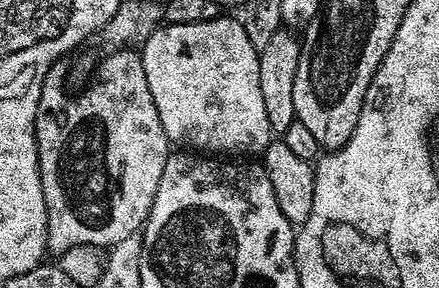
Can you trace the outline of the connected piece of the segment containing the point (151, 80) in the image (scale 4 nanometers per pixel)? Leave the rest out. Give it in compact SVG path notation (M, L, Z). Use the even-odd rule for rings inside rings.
M222 17L197 21L195 25L165 23L147 37L139 54L151 97L155 97L155 109L159 109L159 121L163 121L165 136L174 144L221 157L257 157L269 146L267 109L263 105L263 93L259 93L259 52L251 45L240 18Z

